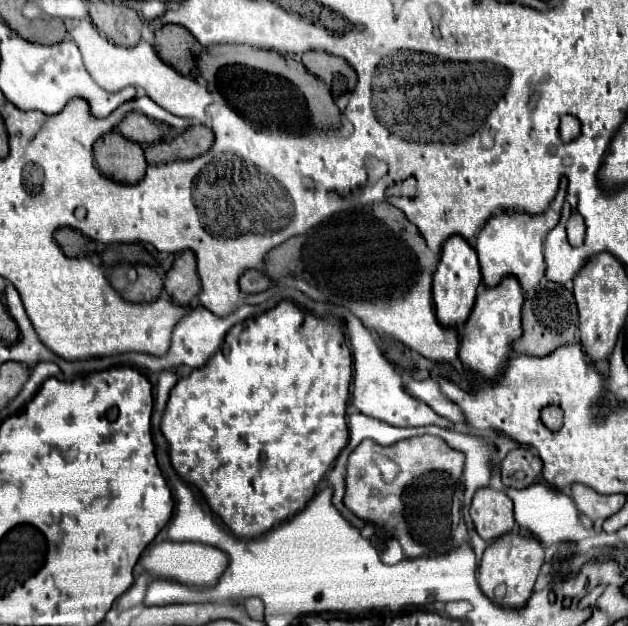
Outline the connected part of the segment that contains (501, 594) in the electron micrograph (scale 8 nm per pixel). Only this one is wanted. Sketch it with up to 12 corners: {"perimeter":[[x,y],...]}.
{"perimeter":[[505,534],[481,558],[479,588],[523,608],[545,562],[535,538]]}

